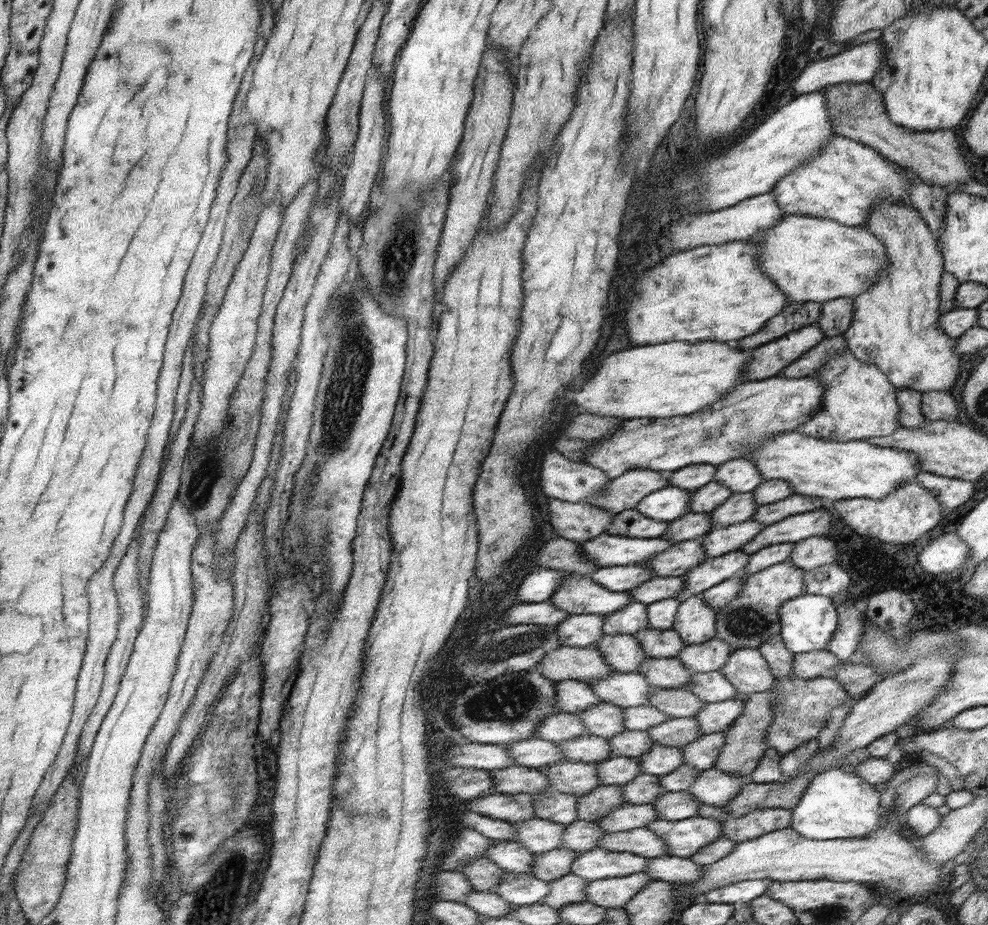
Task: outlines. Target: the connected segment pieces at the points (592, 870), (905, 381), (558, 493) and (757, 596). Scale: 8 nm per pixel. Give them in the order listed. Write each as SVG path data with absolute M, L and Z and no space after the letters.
M596 847L588 852L578 852L570 873L589 881L606 880L644 872L646 864L648 859L642 855Z
M879 201L879 204L873 209L873 212L869 212L869 218L862 224L862 227L866 227L869 231L872 231L884 245L886 245L886 255L888 255L888 261L890 266L886 268L886 272L883 274L883 278L868 292L860 294L860 296L854 296L854 316L852 316L852 324L850 328L843 332L842 337L846 339L847 350L850 350L856 358L861 359L862 362L868 362L870 364L876 364L877 367L881 367L887 375L889 375L890 382L897 388L910 388L910 390L916 390L918 392L950 392L958 378L962 376L962 368L964 368L965 357L959 355L954 348L958 344L958 339L950 338L940 327L938 327L938 318L941 318L940 308L941 302L941 286L945 272L945 261L942 258L941 247L938 246L937 235L935 235L926 222L922 220L920 214L911 206L896 205L893 201Z
M547 449L540 462L540 488L549 498L564 502L590 502L612 479L604 471L582 462L570 462L560 452Z
M788 560L756 574L744 573L744 586L738 596L717 610L715 638L728 642L733 649L758 649L771 637L780 636L783 627L779 621L779 606L806 594L804 572Z

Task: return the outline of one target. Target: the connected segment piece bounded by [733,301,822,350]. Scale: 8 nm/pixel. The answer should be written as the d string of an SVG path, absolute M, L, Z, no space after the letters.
M789 301L782 314L770 318L760 332L741 338L733 344L740 349L755 349L776 341L789 332L816 323L820 316L822 316L822 303Z

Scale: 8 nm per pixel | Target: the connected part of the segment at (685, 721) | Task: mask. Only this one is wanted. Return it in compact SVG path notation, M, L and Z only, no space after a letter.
M694 717L670 718L670 720L666 720L658 726L648 728L646 733L650 733L650 737L652 737L655 744L664 747L675 747L680 750L703 735L698 720Z

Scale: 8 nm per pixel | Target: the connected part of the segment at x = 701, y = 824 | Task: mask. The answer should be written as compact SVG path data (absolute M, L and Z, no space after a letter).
M692 817L676 822L657 818L646 827L664 839L668 854L682 858L698 853L724 834L722 823L712 817Z

